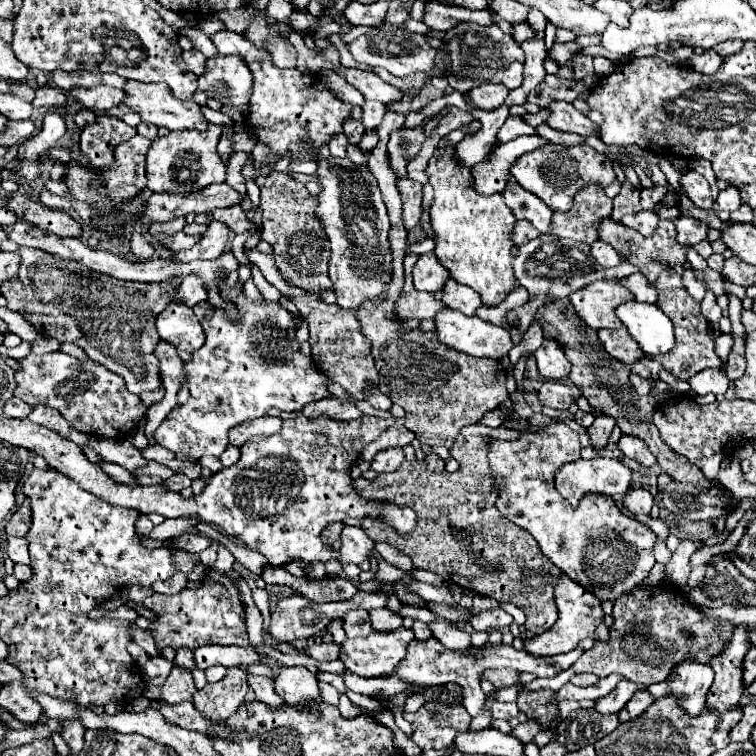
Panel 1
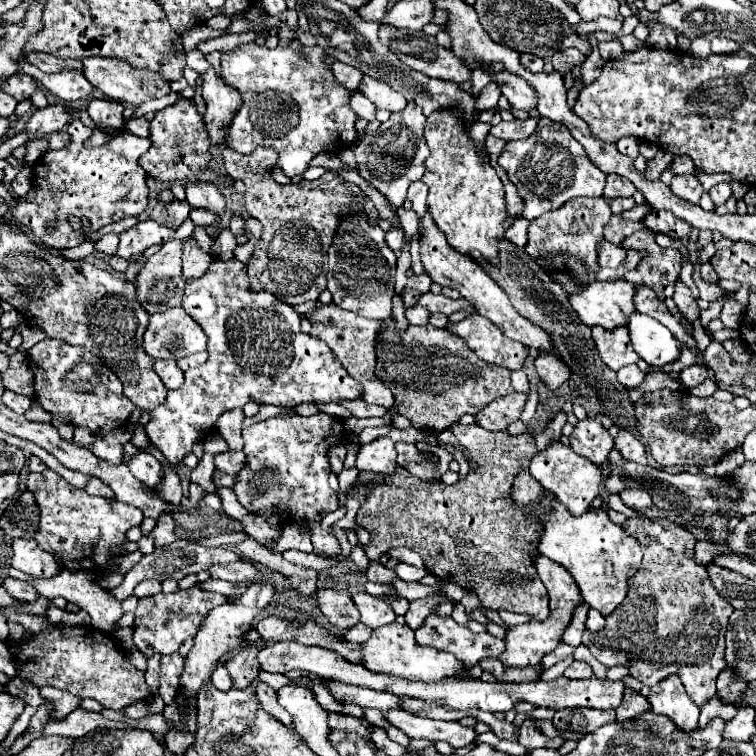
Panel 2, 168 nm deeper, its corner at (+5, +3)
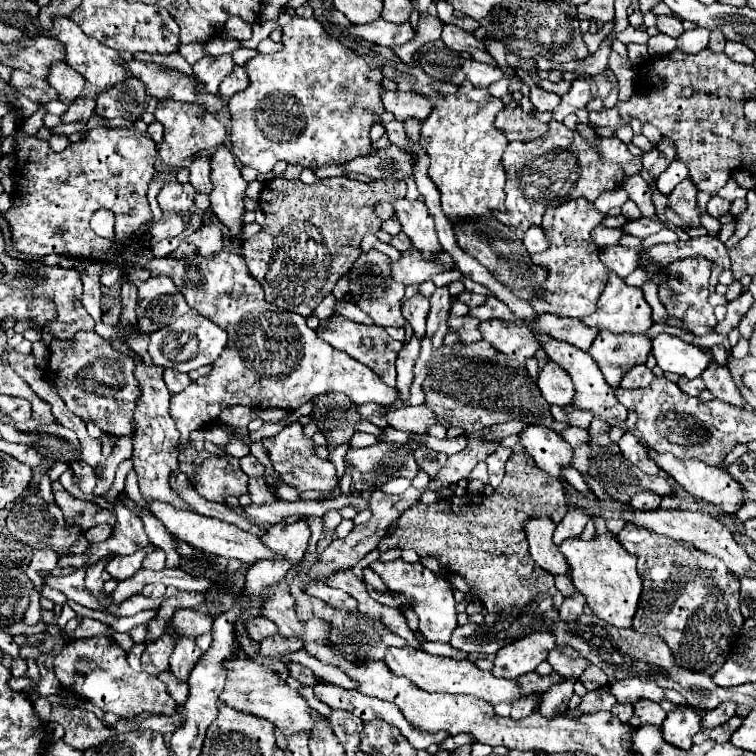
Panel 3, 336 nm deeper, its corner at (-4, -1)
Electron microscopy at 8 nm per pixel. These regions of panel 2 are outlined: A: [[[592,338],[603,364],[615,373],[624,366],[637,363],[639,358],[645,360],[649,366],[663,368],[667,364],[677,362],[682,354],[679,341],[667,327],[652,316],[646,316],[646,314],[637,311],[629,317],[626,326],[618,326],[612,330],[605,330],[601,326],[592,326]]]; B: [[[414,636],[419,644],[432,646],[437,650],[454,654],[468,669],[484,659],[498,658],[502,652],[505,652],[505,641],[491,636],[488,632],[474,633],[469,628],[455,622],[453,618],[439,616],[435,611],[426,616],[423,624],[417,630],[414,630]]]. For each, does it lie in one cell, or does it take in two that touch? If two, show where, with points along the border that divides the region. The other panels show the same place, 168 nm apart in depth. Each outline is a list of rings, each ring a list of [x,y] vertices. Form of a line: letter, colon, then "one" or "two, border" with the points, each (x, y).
A: two, border (626, 326), (629, 342), (633, 350), (640, 357)
B: one

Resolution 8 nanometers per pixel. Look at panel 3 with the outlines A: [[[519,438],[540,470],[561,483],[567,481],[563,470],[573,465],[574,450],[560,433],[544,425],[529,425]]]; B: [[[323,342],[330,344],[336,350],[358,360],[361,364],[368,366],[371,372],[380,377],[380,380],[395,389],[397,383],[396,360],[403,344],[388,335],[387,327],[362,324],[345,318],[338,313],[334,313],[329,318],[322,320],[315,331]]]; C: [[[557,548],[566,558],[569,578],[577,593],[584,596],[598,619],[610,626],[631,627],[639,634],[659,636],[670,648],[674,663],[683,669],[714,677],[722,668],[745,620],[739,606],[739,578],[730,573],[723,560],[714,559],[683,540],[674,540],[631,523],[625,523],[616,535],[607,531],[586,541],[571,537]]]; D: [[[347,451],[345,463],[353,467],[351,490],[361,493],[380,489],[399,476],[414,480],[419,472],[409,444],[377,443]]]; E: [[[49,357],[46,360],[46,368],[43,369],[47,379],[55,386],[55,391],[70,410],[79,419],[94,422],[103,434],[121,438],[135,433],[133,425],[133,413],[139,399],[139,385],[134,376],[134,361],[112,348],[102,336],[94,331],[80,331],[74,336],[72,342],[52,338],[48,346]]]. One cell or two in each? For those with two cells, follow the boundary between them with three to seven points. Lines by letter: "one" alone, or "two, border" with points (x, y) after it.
A: one
B: one
C: two, border (615, 535), (637, 558), (637, 571), (642, 580), (631, 626)
D: one
E: one

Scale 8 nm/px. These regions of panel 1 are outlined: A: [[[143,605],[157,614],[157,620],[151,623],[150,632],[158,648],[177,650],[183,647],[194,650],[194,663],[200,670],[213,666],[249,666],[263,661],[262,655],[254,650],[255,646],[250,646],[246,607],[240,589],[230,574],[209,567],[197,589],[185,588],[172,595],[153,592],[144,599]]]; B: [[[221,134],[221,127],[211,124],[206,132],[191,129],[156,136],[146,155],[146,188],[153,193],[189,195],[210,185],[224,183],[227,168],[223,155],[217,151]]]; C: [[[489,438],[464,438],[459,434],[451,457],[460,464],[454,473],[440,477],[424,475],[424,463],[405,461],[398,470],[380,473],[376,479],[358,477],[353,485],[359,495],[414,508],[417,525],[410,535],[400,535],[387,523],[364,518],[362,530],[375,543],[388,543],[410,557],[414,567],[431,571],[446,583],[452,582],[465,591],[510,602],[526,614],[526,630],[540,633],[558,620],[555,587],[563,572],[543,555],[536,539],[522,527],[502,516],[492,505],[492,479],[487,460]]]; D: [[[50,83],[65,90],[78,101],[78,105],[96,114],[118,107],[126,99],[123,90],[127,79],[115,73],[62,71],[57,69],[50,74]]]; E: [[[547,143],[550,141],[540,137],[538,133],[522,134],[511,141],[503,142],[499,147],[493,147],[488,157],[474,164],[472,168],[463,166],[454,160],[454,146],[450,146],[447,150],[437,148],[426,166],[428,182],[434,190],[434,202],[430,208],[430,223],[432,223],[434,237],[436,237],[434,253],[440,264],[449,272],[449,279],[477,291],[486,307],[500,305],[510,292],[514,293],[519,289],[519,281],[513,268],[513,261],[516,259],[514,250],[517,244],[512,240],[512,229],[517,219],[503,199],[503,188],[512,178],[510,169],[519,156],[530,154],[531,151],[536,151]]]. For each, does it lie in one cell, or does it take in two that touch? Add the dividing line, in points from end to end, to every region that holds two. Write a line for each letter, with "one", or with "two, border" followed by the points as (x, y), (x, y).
A: two, border (249, 646), (202, 644), (192, 649)
B: one
C: one
D: two, border (122, 89), (106, 84), (98, 84), (91, 87), (76, 86), (68, 93)
E: two, border (471, 168), (470, 180), (476, 191), (480, 194), (502, 194)

